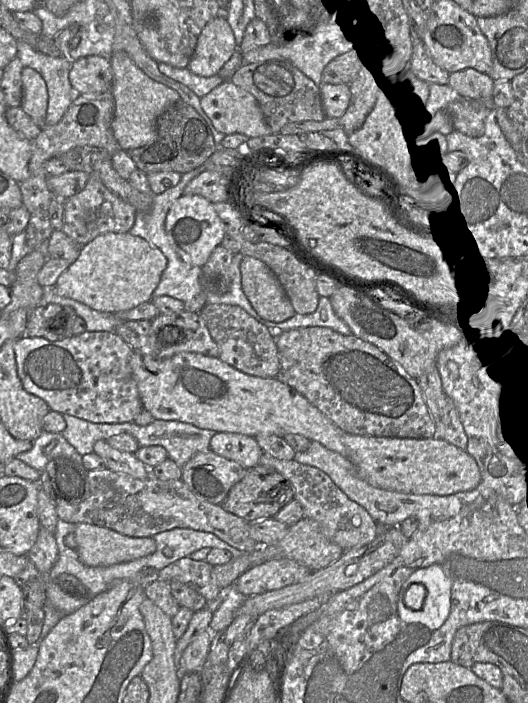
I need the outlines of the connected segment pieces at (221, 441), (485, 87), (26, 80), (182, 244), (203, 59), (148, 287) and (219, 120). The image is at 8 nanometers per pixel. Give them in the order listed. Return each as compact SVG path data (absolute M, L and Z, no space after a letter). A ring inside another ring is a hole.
M217 432L210 440L210 450L245 469L258 465L263 453L254 437L232 432Z
M472 68L450 73L447 85L462 97L472 100L490 100L493 92L493 79Z
M23 67L21 81L21 107L36 125L43 127L48 106L46 83L37 71L29 67Z
M185 195L178 198L170 208L165 222L165 231L170 244L187 264L203 267L213 250L222 244L226 234L223 221L215 211L214 204L200 195Z
M216 16L202 29L188 68L203 77L218 75L238 49L226 16Z
M108 232L97 236L80 249L77 260L58 277L53 289L56 294L97 311L117 313L151 301L166 267L164 254L142 237L130 232Z
M230 80L202 97L201 107L225 135L240 133L252 138L273 134L257 99Z

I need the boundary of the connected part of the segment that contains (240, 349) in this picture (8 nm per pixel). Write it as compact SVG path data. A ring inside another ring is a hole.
M207 303L200 312L210 335L219 347L219 358L239 371L261 378L278 377L279 353L275 334L237 305Z

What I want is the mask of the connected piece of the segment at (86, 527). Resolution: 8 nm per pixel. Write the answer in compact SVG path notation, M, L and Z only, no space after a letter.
M75 523L76 551L87 566L111 566L156 551L152 537L132 537L89 523Z

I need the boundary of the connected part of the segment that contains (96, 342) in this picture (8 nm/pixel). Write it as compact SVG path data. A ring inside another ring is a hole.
M86 331L57 341L44 337L21 336L14 342L17 373L24 389L44 400L50 409L93 423L134 422L144 409L129 359L134 350L115 332Z

